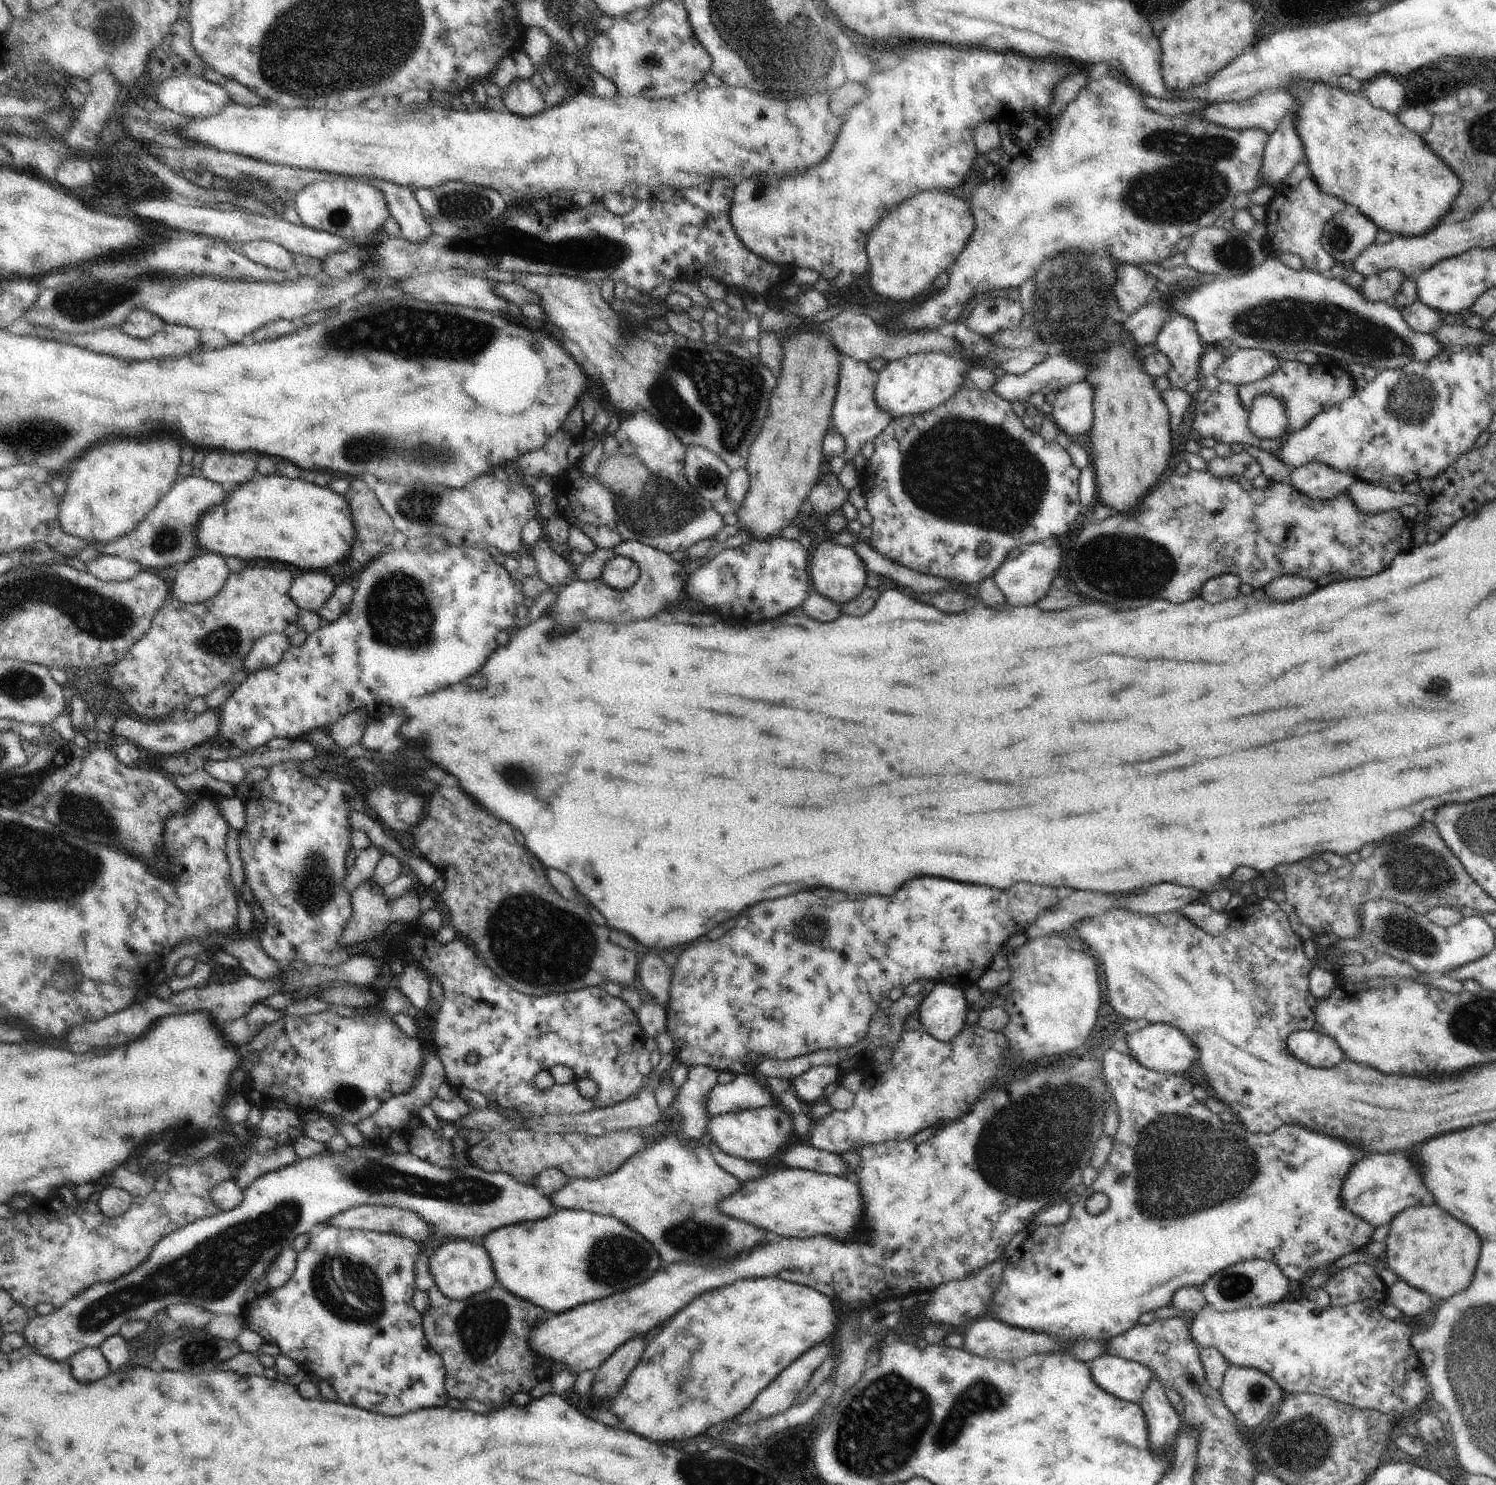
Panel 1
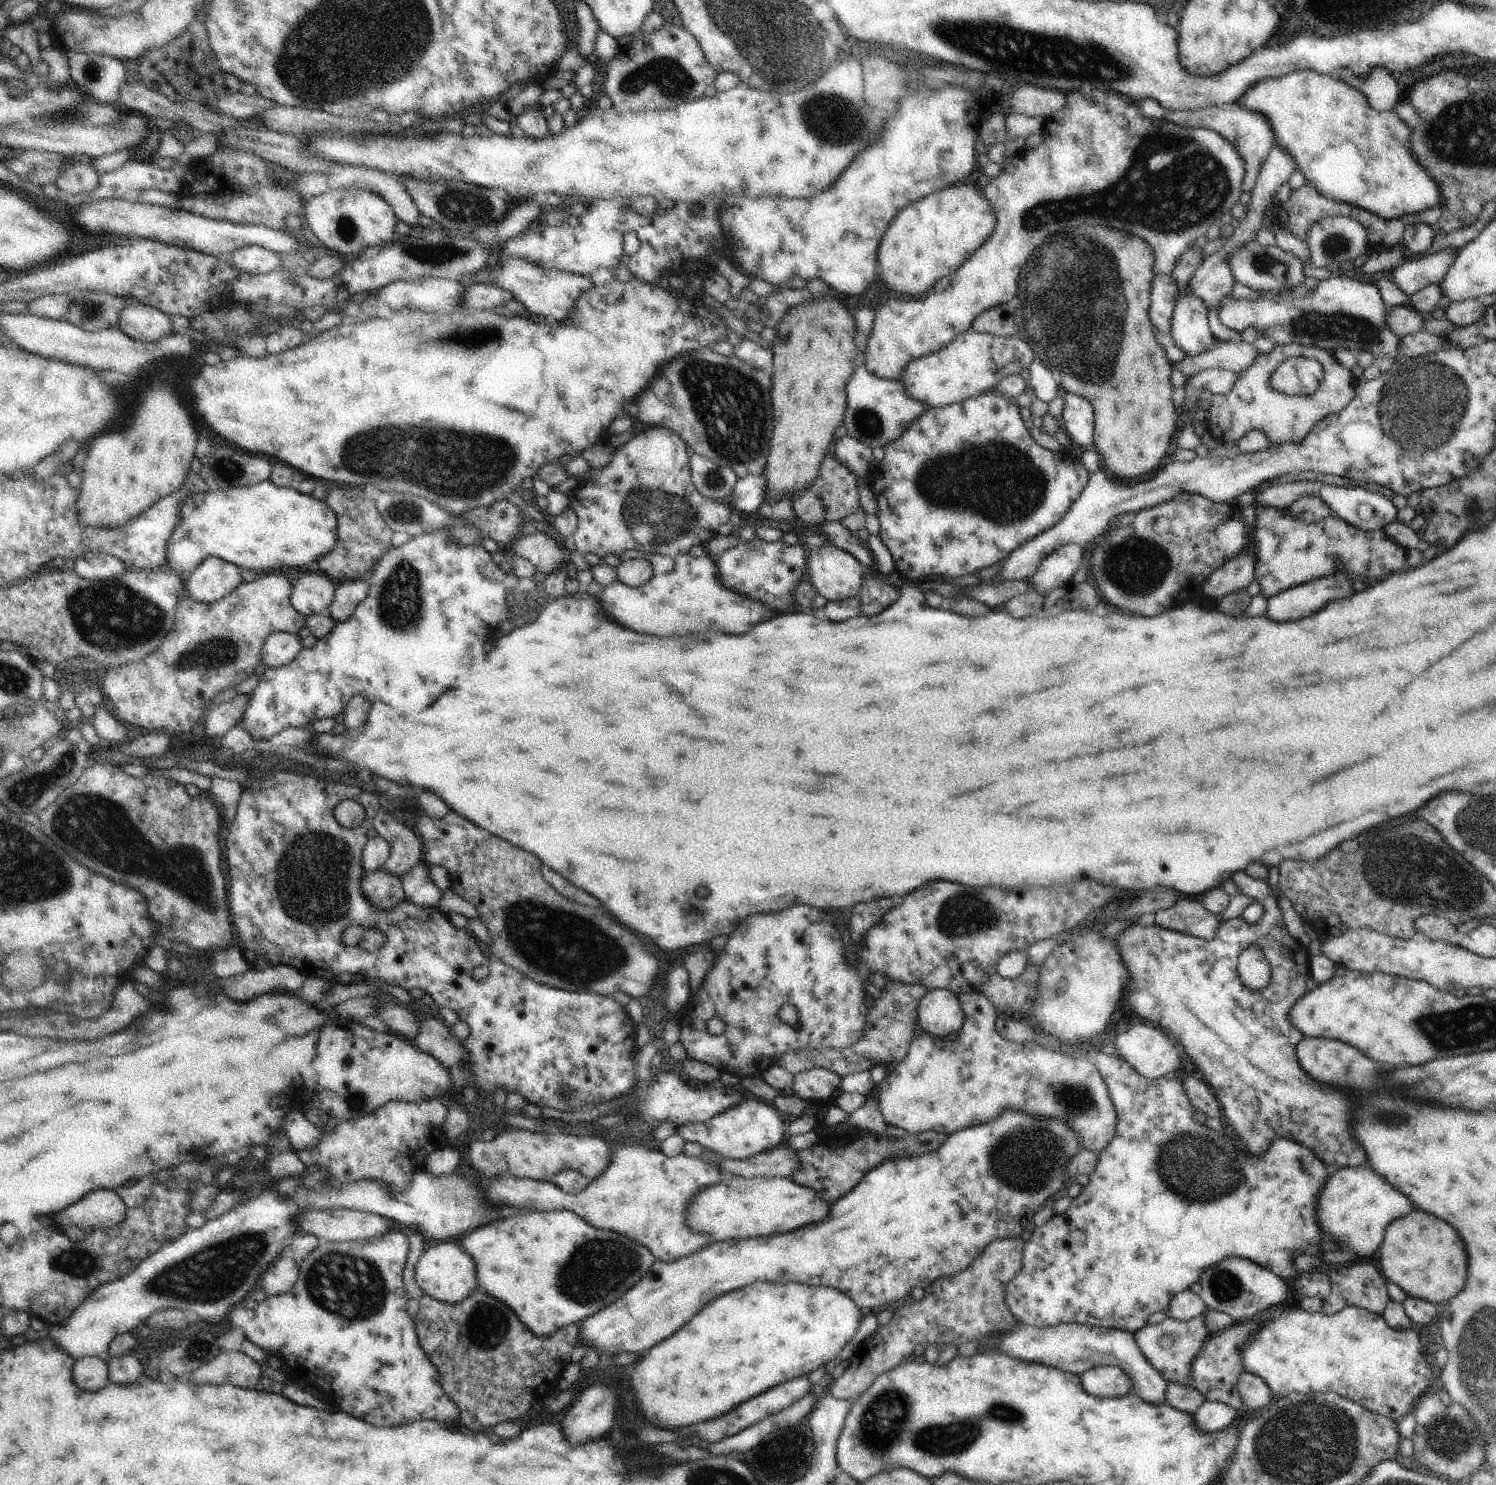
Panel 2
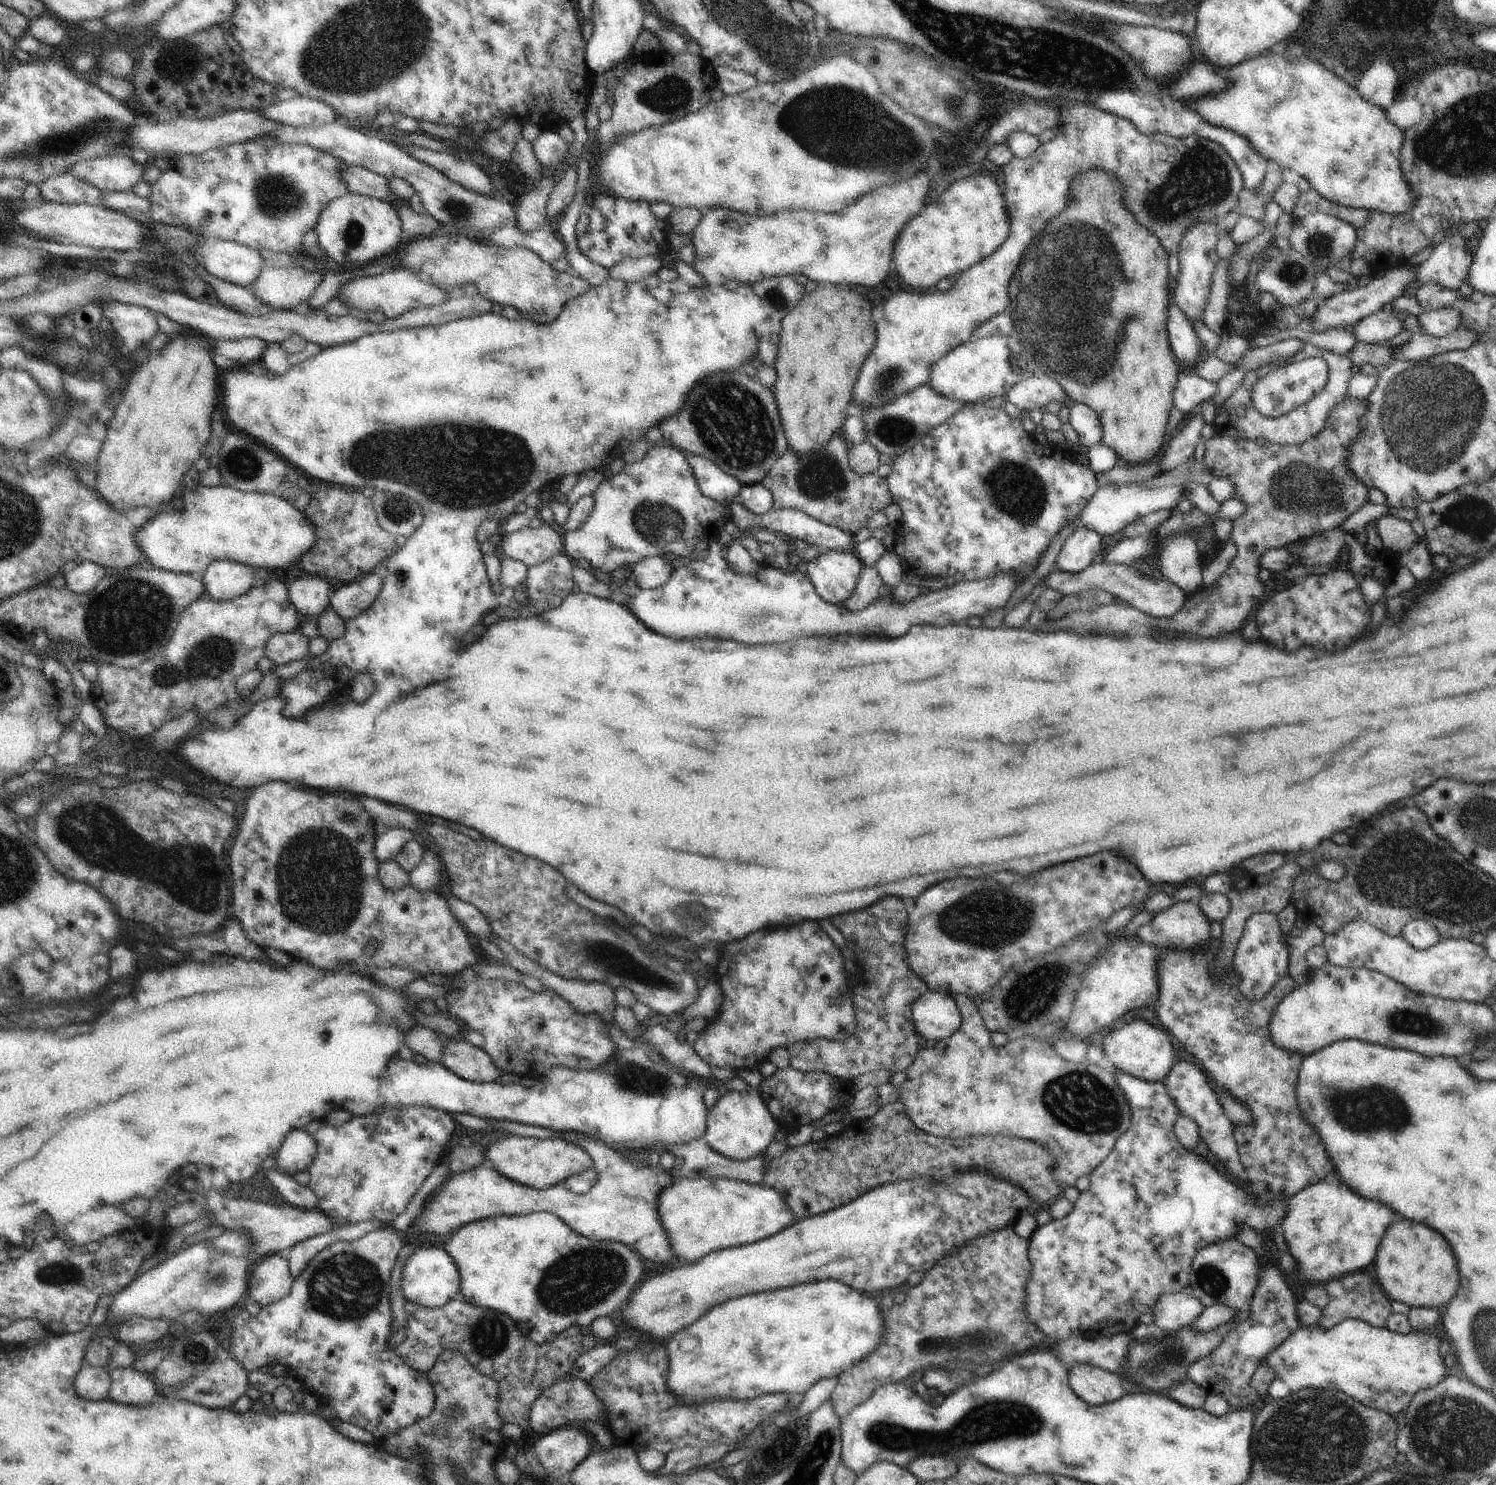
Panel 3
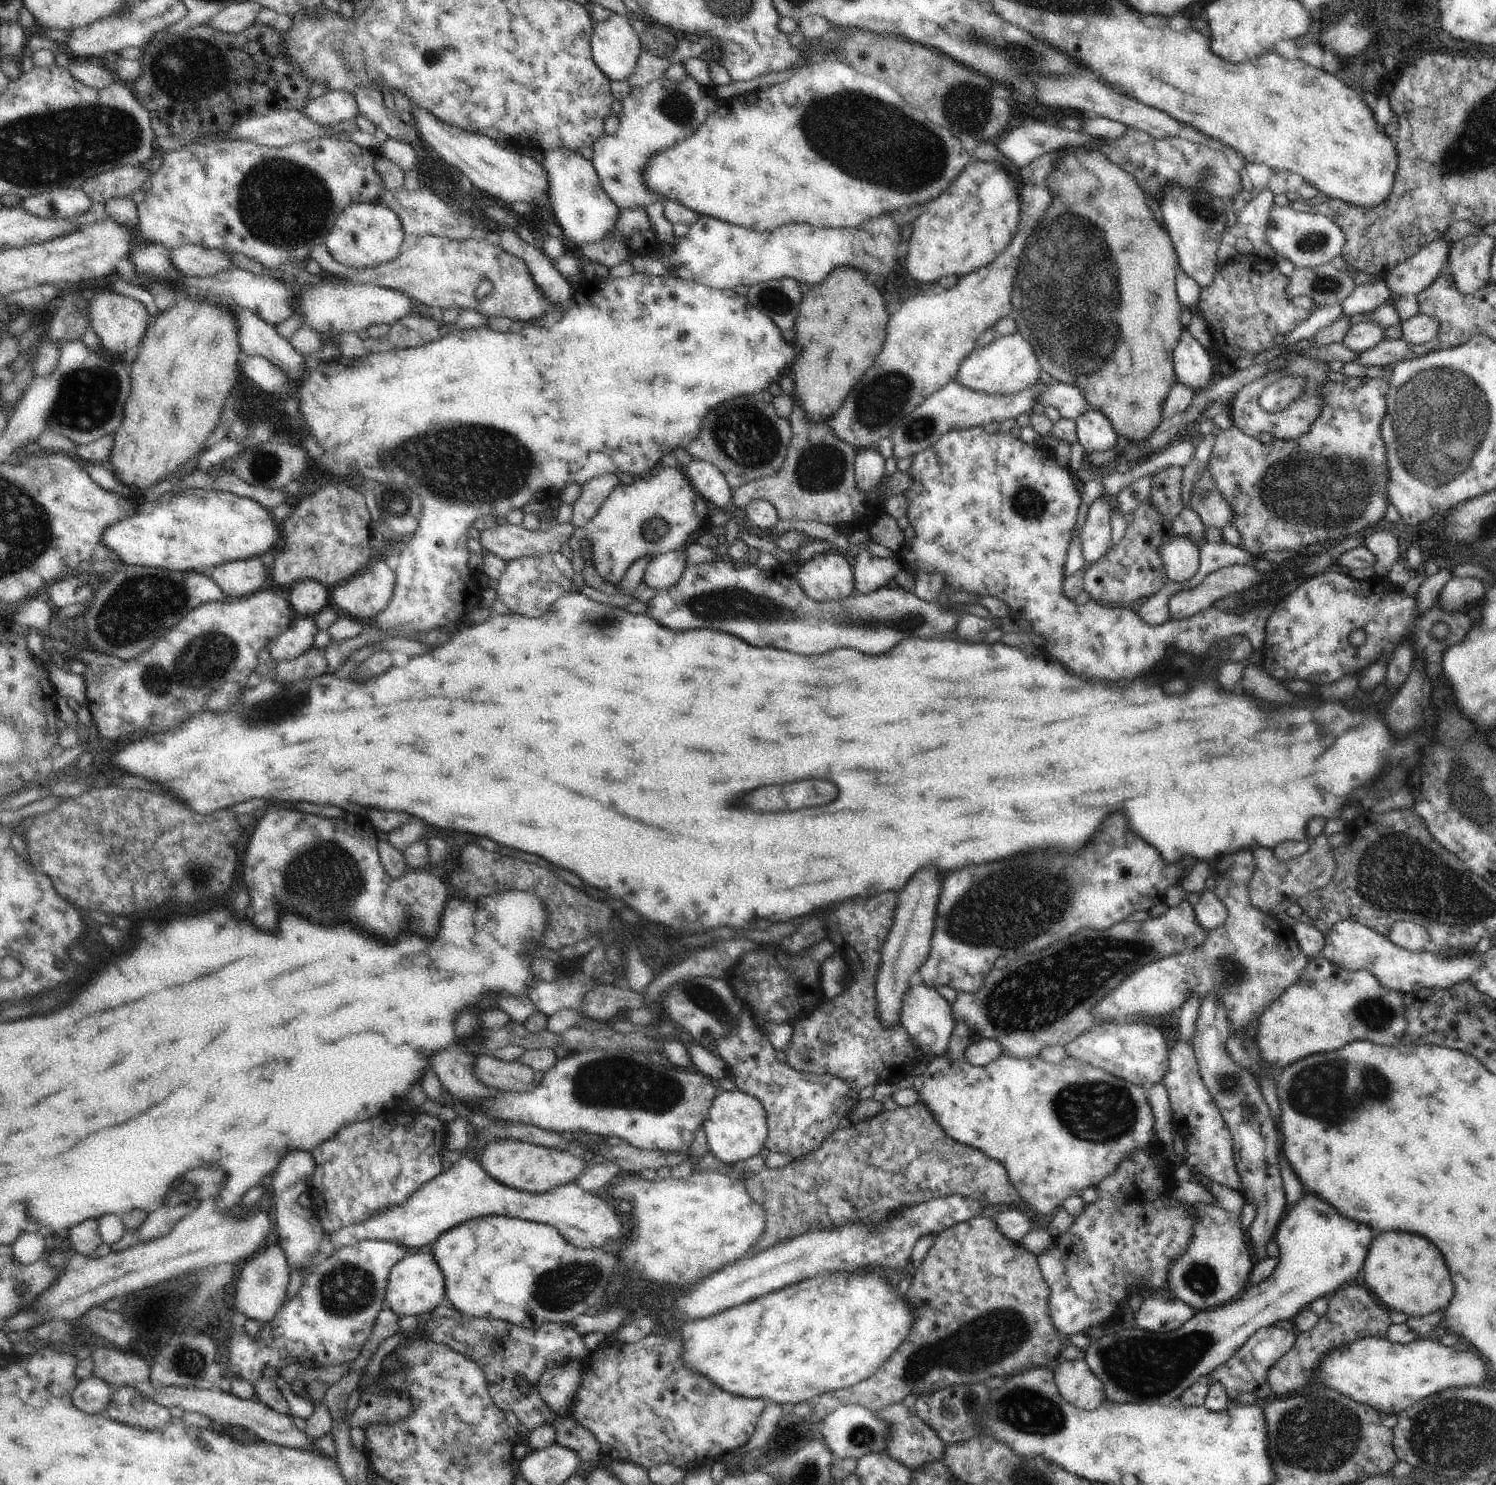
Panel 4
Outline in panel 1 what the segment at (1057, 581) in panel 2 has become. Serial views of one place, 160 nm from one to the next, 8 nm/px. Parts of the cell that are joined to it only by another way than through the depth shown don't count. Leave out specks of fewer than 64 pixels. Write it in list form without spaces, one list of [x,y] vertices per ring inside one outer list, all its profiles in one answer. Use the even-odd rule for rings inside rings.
[[[1037,543],[1025,548],[1018,558],[1005,561],[994,574],[993,580],[1006,598],[1007,606],[1032,606],[1048,595],[1052,588],[1052,580],[1063,573],[1060,570],[1062,560],[1064,560],[1062,548],[1050,543]]]

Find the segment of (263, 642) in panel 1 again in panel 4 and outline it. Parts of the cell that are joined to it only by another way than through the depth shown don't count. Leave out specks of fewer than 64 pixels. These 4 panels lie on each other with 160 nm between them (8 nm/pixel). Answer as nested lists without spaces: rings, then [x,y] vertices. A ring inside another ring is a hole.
[[[295,616],[288,630],[278,638],[270,640],[266,647],[278,664],[292,660],[313,646],[318,631],[315,617]]]

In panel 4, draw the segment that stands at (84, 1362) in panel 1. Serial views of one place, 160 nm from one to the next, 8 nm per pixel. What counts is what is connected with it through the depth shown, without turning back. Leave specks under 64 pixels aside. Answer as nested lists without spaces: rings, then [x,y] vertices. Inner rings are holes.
[[[93,1374],[81,1380],[74,1392],[74,1404],[86,1414],[100,1414],[108,1406],[114,1392],[112,1386]]]

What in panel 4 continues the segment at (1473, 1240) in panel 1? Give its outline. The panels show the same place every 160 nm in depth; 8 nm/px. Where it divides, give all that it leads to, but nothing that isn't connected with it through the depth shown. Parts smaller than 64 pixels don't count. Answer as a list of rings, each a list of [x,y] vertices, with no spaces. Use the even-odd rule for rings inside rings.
[[[1402,1232],[1380,1234],[1370,1246],[1362,1272],[1366,1287],[1380,1304],[1408,1316],[1423,1317],[1442,1310],[1454,1294],[1454,1284],[1440,1250],[1422,1236]]]

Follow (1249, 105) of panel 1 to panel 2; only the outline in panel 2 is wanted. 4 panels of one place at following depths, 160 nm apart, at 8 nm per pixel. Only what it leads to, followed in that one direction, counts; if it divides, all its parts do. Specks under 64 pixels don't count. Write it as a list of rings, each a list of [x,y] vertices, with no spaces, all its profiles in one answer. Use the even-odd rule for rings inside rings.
[[[1149,98],[1140,99],[1137,102],[1134,101],[1134,104],[1137,104],[1138,110],[1143,117],[1168,120],[1168,122],[1177,124],[1185,129],[1210,129],[1221,134],[1235,148],[1235,151],[1245,162],[1243,192],[1253,192],[1261,166],[1265,163],[1266,157],[1275,145],[1275,138],[1270,123],[1265,116],[1246,110],[1244,107],[1234,103],[1223,104],[1219,107],[1209,106],[1197,111],[1164,110],[1157,100]]]

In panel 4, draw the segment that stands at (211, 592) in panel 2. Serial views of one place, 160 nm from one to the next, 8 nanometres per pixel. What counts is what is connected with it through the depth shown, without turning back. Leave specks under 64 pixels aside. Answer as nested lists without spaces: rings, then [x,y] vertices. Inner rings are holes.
[[[260,556],[218,565],[209,575],[230,600],[253,595],[262,589],[262,584],[266,580],[266,571]]]

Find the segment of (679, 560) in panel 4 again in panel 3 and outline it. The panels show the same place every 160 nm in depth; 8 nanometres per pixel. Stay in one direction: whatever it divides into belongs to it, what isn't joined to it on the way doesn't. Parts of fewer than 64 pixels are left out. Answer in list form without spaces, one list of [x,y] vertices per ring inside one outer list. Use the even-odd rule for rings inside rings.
[[[670,557],[644,558],[632,568],[633,589],[656,589],[666,584],[672,576]]]

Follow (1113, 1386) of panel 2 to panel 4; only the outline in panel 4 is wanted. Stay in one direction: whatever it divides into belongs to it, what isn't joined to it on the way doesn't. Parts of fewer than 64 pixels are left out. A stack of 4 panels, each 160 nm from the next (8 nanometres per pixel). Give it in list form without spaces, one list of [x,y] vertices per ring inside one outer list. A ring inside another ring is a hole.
[[[1084,1359],[1062,1361],[1053,1370],[1053,1377],[1057,1392],[1076,1408],[1094,1410],[1104,1401],[1103,1383]]]

